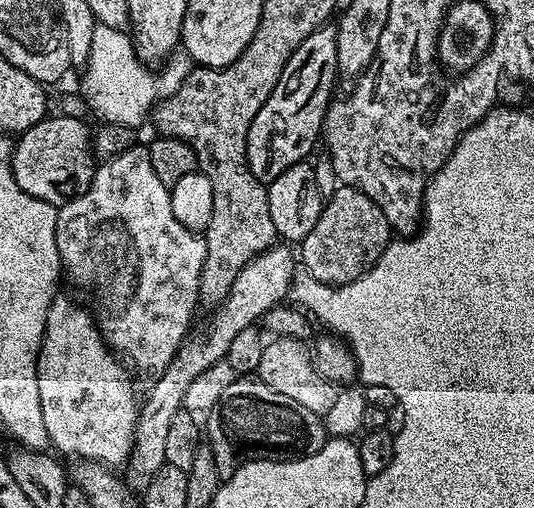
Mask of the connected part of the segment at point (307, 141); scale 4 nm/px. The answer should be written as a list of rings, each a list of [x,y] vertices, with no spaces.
[[[325,26],[310,34],[310,38],[290,54],[290,62],[286,62],[278,86],[274,86],[270,98],[266,98],[262,110],[258,110],[254,122],[250,122],[246,154],[254,178],[267,186],[282,174],[282,170],[290,170],[290,166],[309,159],[312,147],[322,136],[324,116],[334,96],[332,83],[335,80],[338,80],[336,30]]]

